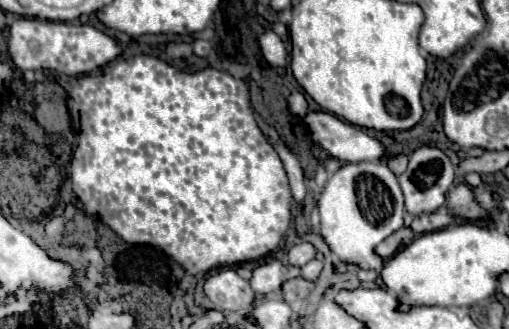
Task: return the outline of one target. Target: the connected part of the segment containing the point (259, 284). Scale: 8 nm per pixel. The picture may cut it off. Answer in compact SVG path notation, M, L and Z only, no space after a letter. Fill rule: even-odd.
M272 261L272 263L260 265L254 271L250 285L258 295L264 295L264 297L280 295L284 281L290 281L292 277L298 277L298 275L300 275L300 269L290 267L290 265L282 265L280 261Z

